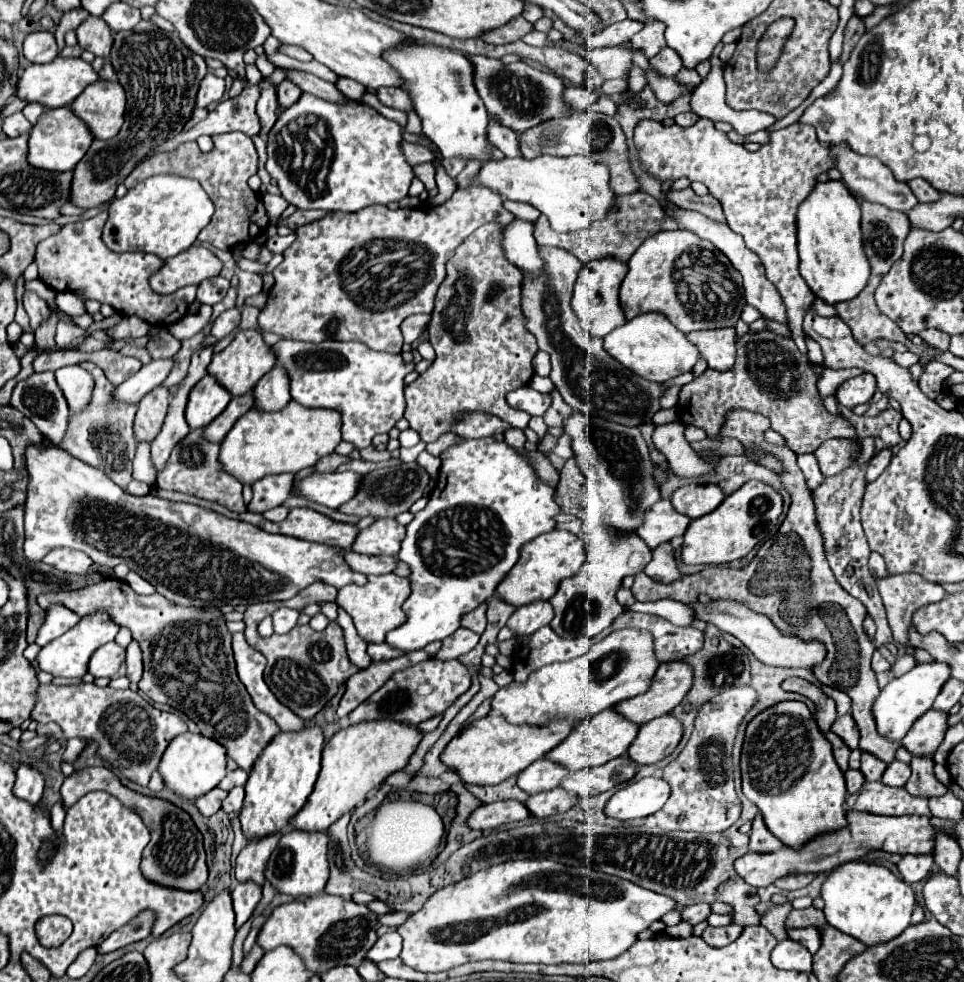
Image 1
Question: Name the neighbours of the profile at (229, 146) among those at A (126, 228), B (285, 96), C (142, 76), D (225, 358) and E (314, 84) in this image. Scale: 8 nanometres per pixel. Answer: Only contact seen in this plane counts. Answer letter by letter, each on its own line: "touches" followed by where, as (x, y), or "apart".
A: touches (168, 173)
B: apart
C: touches (136, 166)
D: apart
E: apart

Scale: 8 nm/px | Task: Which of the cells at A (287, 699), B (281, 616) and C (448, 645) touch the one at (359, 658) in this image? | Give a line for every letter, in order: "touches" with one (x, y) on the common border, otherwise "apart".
A: touches (345, 647)
B: apart
C: apart

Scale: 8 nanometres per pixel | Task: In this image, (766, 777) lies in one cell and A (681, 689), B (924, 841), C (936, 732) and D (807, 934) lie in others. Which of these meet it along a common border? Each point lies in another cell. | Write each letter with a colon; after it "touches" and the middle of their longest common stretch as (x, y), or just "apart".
A: apart
B: touches (820, 834)
C: apart
D: apart

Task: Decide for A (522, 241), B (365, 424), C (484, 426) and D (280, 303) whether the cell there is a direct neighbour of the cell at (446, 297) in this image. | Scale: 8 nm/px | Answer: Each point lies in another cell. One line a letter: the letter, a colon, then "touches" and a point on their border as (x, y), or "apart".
A: touches (505, 257)
B: touches (405, 400)
C: touches (484, 413)
D: touches (453, 255)

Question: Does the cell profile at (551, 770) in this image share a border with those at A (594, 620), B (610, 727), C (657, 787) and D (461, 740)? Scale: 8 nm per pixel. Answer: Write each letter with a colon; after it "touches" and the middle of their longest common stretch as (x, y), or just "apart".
A: apart
B: touches (557, 763)
C: apart
D: touches (530, 764)

